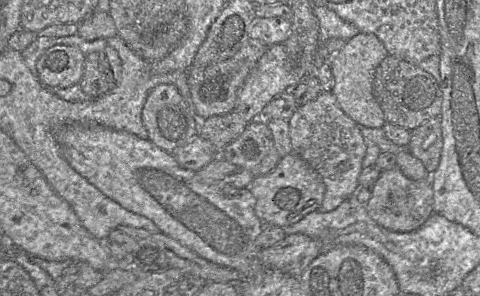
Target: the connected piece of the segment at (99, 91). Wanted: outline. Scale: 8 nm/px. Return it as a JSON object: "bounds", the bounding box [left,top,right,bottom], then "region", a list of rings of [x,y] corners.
{"bounds":[79,53,115,99],"region":[[[98,53],[86,55],[79,85],[86,96],[92,99],[105,95],[115,87],[113,73],[101,63]]]}

